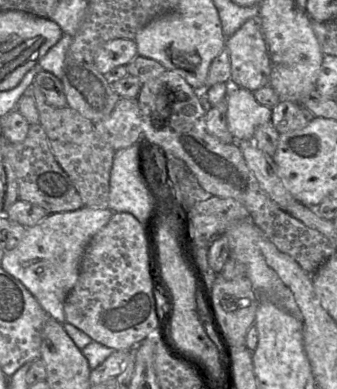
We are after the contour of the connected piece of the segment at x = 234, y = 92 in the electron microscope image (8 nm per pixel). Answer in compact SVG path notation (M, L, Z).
M230 79L227 87L227 127L235 141L254 141L258 126L271 121L272 109L261 105L253 92L238 87Z

